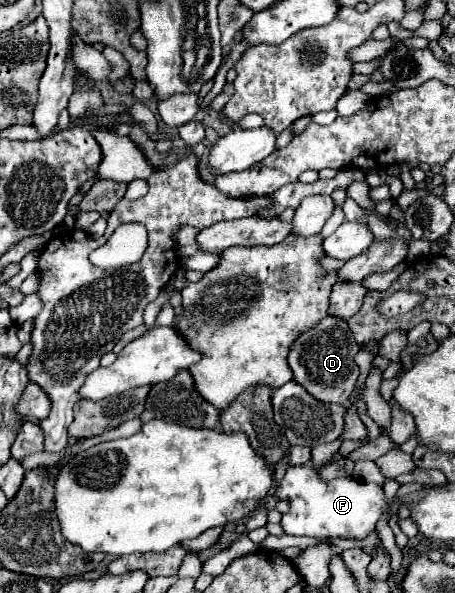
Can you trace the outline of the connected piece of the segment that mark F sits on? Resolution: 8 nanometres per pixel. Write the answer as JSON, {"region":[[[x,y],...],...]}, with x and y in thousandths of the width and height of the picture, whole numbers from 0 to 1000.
{"region":[[[675,784],[631,788],[631,798],[613,815],[604,835],[613,841],[635,841],[635,862],[618,875],[622,895],[631,902],[675,902],[701,912],[723,906],[802,909],[824,895],[824,882],[851,855],[842,821],[824,815],[798,815],[776,804],[705,811],[697,804],[697,794]]]}

